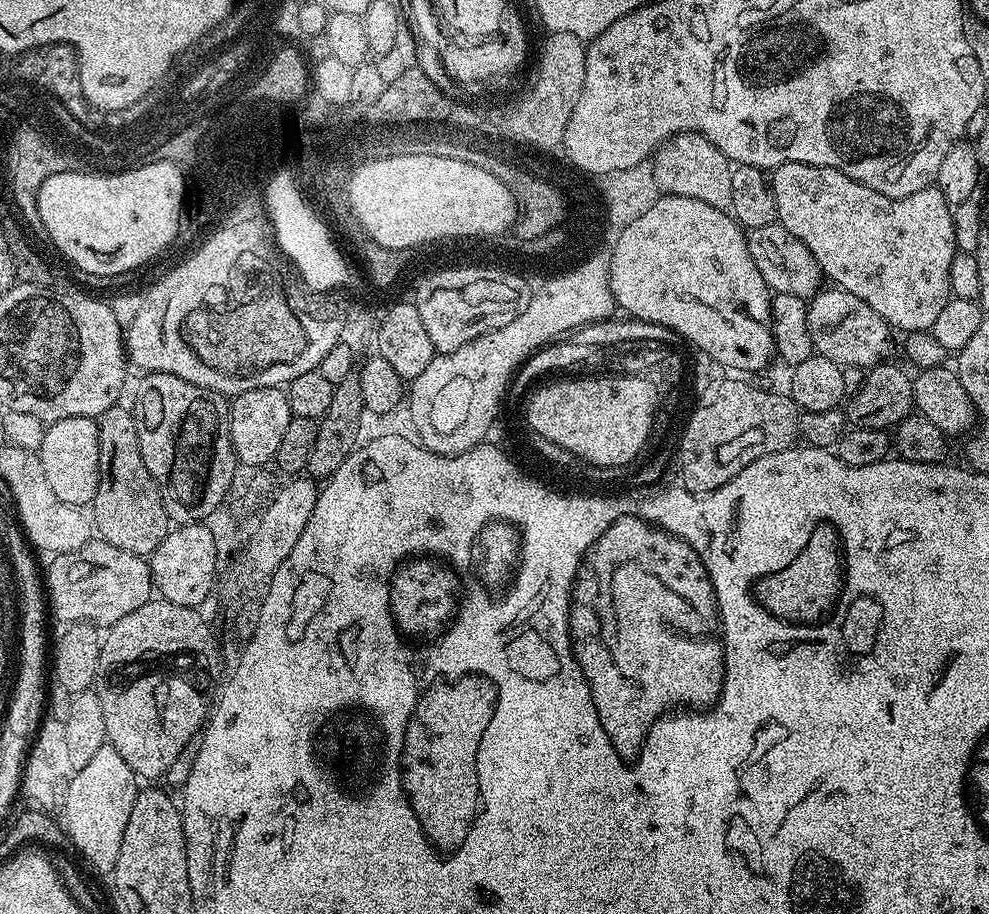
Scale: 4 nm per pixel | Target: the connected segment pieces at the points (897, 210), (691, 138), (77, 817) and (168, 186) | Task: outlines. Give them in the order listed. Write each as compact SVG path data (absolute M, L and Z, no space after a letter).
M786 162L771 169L770 183L776 203L778 223L786 230L790 230L790 234L794 234L794 238L798 238L798 242L802 242L802 246L806 246L806 250L810 250L810 254L814 256L814 262L818 262L821 273L827 279L829 276L832 279L829 281L835 287L854 294L854 298L862 298L862 302L866 302L866 306L870 306L870 310L878 310L880 317L893 330L901 328L901 333L907 334L927 332L934 326L934 318L938 318L942 306L946 306L946 302L950 299L950 262L956 257L958 251L954 238L954 222L952 221L953 205L949 204L939 188L936 186L923 188L918 190L918 194L906 194L906 198L890 198L886 194L878 194L878 190L870 190L870 186L862 186L862 182L854 182L854 178L842 174L842 170L834 170L826 166L810 166L802 162Z
M680 132L671 140L665 140L655 154L659 157L657 176L669 196L698 198L698 202L706 202L715 208L731 209L730 178L733 165L729 157L724 156L718 146L714 146L714 142L697 132Z
M105 746L86 762L86 766L75 769L73 780L64 792L62 803L62 827L67 839L84 855L84 860L96 872L110 874L118 862L118 850L122 850L122 834L126 834L126 822L130 822L130 810L134 810L134 798L138 791L138 777L126 766L126 758L111 746Z
M156 164L156 167L144 168L141 172L108 179L90 176L48 177L38 192L38 212L54 246L69 264L77 264L90 274L113 276L122 274L123 268L138 264L167 244L176 229L179 199L180 178L177 172L168 164Z

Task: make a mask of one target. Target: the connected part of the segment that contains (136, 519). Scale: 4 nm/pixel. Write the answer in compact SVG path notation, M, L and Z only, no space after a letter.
M117 406L102 413L96 420L96 425L98 426L98 470L100 471L100 477L98 478L98 490L94 494L90 505L90 519L94 525L95 531L98 533L99 539L110 542L110 546L118 546L118 550L126 550L126 554L134 554L135 556L142 556L145 558L151 557L152 552L158 550L160 543L168 537L170 521L166 510L162 506L162 498L158 494L158 486L154 482L150 470L146 470L146 462L142 462L142 450L138 446L138 426L136 425L135 415L133 415L129 409L127 412L123 406Z

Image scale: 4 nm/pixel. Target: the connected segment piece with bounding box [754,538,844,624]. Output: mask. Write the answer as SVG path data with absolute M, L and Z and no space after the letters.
M818 538L814 543L808 545L800 559L787 570L769 572L761 580L756 581L754 592L780 592L780 614L779 620L788 620L791 624L814 624L825 619L820 613L820 592L828 588L828 580L824 580L824 572L832 572L832 597L839 601L840 590L844 582L843 557L841 549L835 544L830 544L824 538Z

